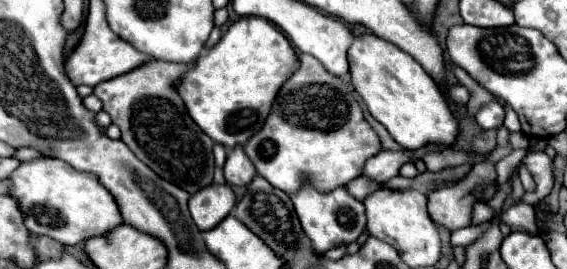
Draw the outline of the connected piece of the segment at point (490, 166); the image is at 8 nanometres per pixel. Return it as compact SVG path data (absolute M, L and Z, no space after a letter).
M499 126L497 128L497 148L489 154L487 164L473 166L471 172L469 172L469 176L465 180L461 180L459 184L449 186L449 188L441 188L441 190L435 190L435 192L427 194L427 210L429 210L429 216L431 216L431 220L435 224L445 226L447 230L457 230L457 228L469 226L469 222L471 222L471 206L477 202L479 188L495 180L495 162L501 160L503 156L507 156L511 152L511 148L507 144L507 138L509 138L509 130L505 126Z

